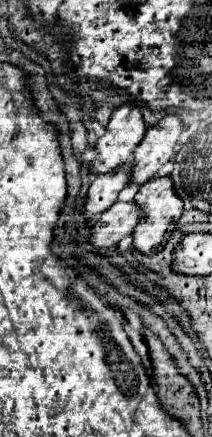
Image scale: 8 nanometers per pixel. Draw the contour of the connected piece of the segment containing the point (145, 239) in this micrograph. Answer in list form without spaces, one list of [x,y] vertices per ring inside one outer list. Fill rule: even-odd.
[[[159,177],[159,179],[147,181],[145,185],[141,185],[133,201],[141,207],[141,213],[143,213],[137,227],[133,229],[133,249],[143,255],[153,255],[163,249],[167,241],[165,237],[175,231],[175,225],[183,213],[183,201],[179,201],[179,197],[175,195],[171,177]]]

